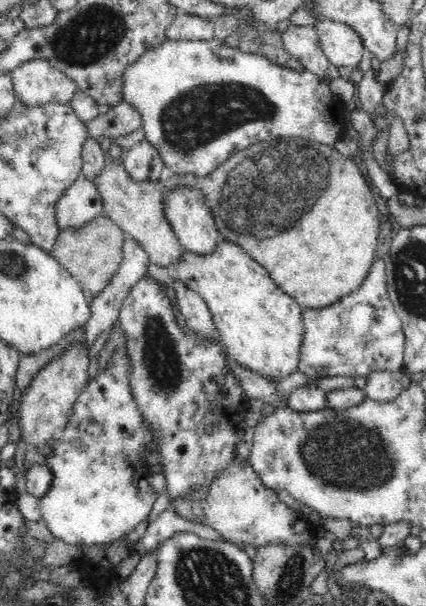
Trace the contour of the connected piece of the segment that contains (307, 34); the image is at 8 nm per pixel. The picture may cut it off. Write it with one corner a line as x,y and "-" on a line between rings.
290,24
286,31
282,32
282,43
285,53
301,62
305,69
319,75
319,78
324,77
330,62
320,47
314,25

